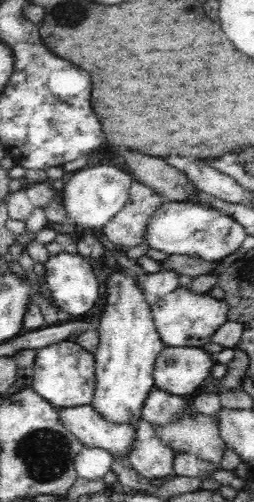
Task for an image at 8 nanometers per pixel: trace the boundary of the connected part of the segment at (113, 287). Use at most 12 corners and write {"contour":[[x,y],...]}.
{"contour":[[107,278],[91,406],[138,423],[166,346],[143,286]]}

